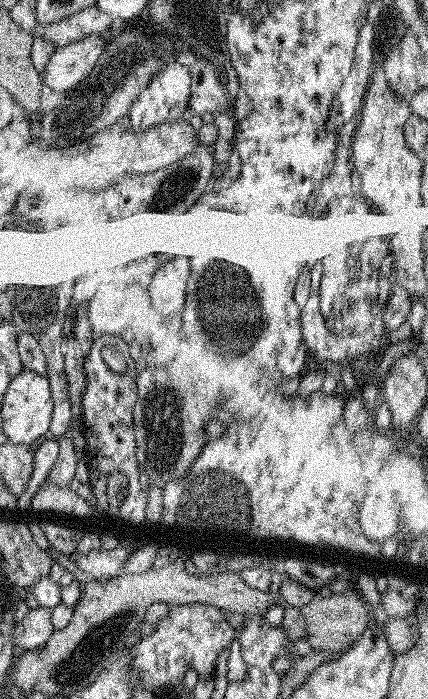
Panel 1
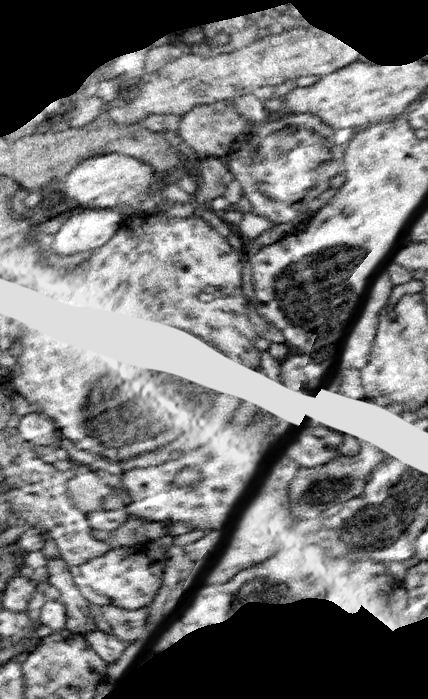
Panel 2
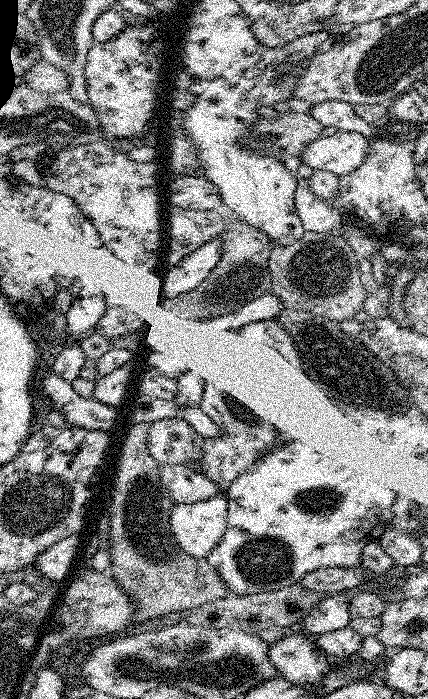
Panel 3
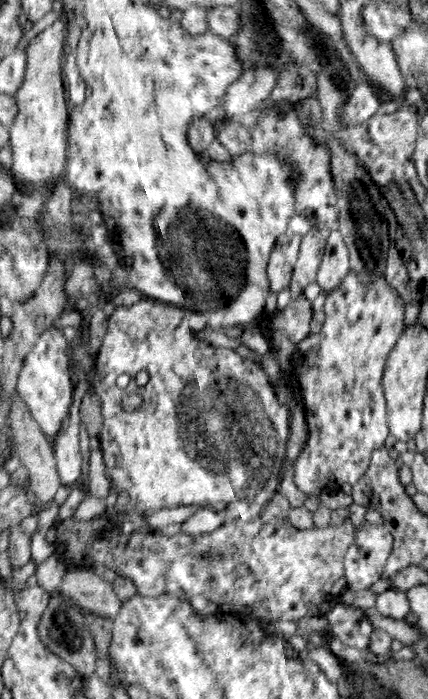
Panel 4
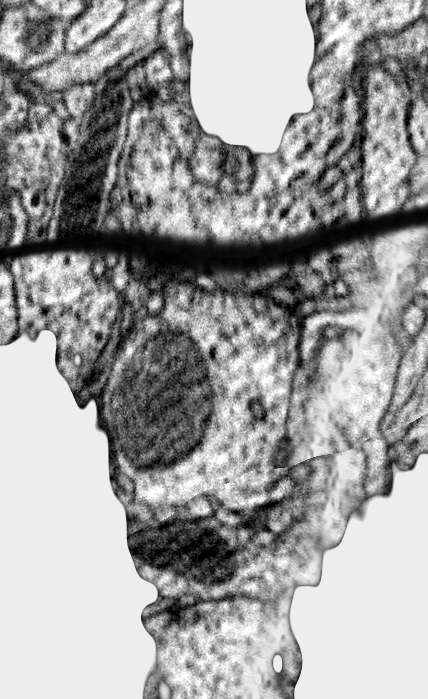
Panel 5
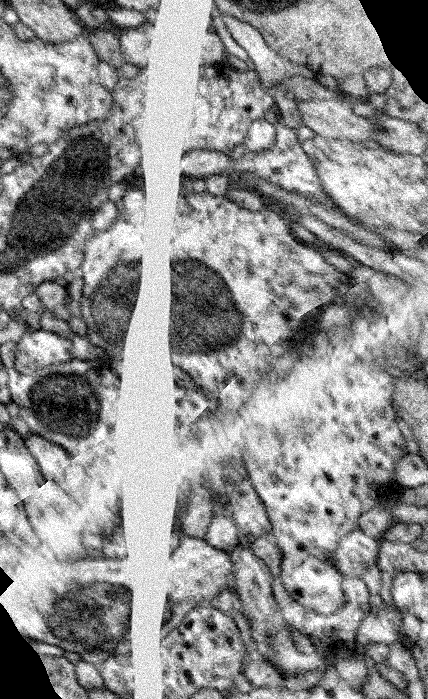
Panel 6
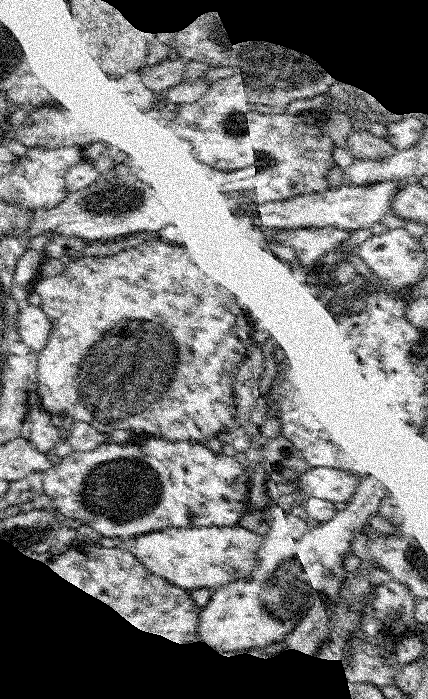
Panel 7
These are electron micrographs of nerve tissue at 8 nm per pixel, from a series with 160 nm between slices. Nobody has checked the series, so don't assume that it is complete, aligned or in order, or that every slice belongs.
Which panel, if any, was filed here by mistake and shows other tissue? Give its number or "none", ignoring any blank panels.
3

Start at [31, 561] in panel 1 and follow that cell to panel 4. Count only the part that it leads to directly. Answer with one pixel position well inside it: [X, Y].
[380, 492]

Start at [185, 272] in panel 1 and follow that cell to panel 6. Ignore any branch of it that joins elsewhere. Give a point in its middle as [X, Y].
[250, 512]

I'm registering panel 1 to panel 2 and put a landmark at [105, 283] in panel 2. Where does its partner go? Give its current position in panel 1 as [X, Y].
[315, 523]

